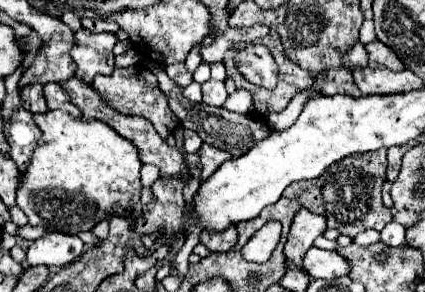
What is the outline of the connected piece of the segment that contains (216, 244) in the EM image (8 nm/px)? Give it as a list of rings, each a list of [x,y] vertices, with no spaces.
[[[230,227],[230,231],[224,231],[224,235],[210,235],[210,233],[200,235],[200,243],[208,245],[210,251],[228,251],[236,245],[236,241],[238,241],[236,227]]]

